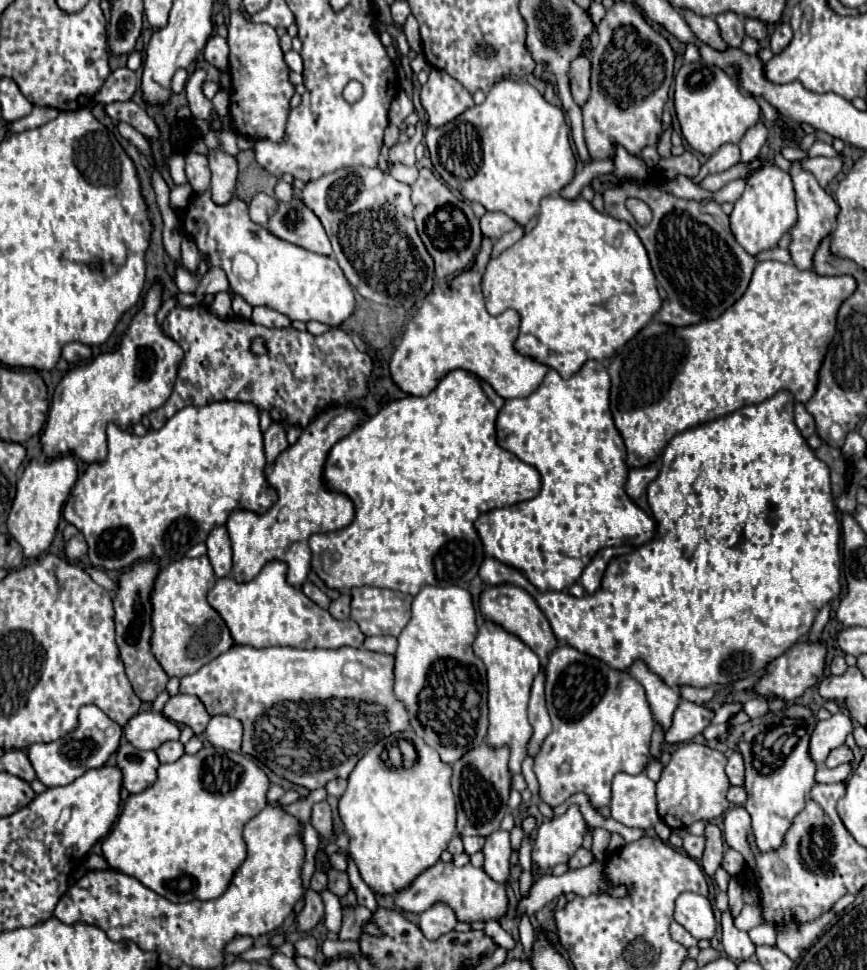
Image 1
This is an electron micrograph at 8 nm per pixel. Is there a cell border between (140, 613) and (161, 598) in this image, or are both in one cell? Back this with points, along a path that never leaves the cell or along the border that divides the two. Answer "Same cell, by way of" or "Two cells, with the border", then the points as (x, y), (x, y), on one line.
Two cells, with the border (160, 566), (151, 591), (152, 637), (150, 640), (150, 650), (169, 678)

